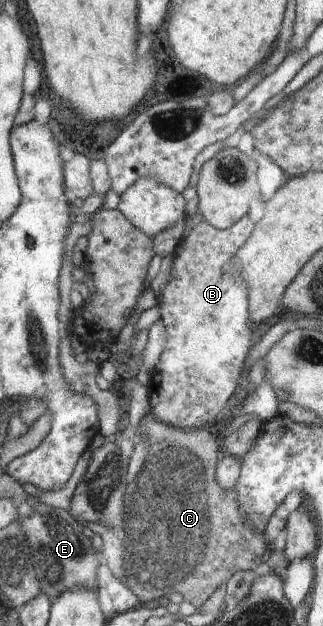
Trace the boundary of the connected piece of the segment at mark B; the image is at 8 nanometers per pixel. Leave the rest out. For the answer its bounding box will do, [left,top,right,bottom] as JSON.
[147,214,255,429]

